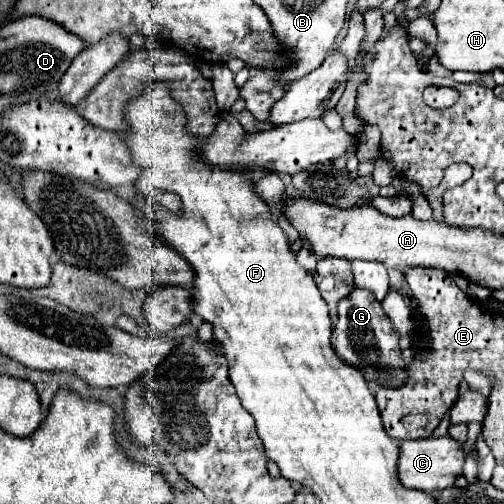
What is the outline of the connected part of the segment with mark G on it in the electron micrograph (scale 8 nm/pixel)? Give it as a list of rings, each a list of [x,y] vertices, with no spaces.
[[[354,289],[346,299],[338,303],[338,319],[332,331],[332,347],[336,355],[358,369],[376,369],[376,371],[394,371],[394,375],[404,377],[408,361],[400,349],[400,335],[396,333],[394,325],[386,317],[374,293],[364,289]]]

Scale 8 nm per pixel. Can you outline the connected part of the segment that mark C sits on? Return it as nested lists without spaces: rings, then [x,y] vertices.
[[[428,437],[428,439],[416,439],[416,441],[404,441],[400,447],[402,455],[398,459],[398,477],[404,487],[408,489],[420,489],[420,491],[442,491],[464,473],[464,461],[468,457],[462,443],[454,441],[452,437]]]

